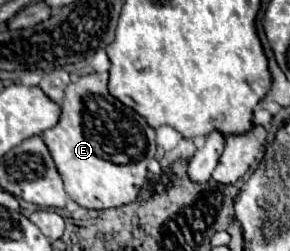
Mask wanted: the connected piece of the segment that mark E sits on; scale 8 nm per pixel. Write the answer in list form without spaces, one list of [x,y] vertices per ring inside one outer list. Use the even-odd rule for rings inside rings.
[[[86,74],[80,76],[76,82],[70,82],[64,90],[64,102],[60,110],[60,120],[54,128],[44,130],[42,138],[54,158],[54,164],[64,180],[64,188],[68,196],[84,206],[84,208],[112,208],[112,206],[124,206],[136,200],[148,172],[148,162],[156,154],[156,140],[154,130],[148,126],[148,122],[134,112],[132,108],[124,106],[120,100],[116,100],[108,92],[108,74]]]

